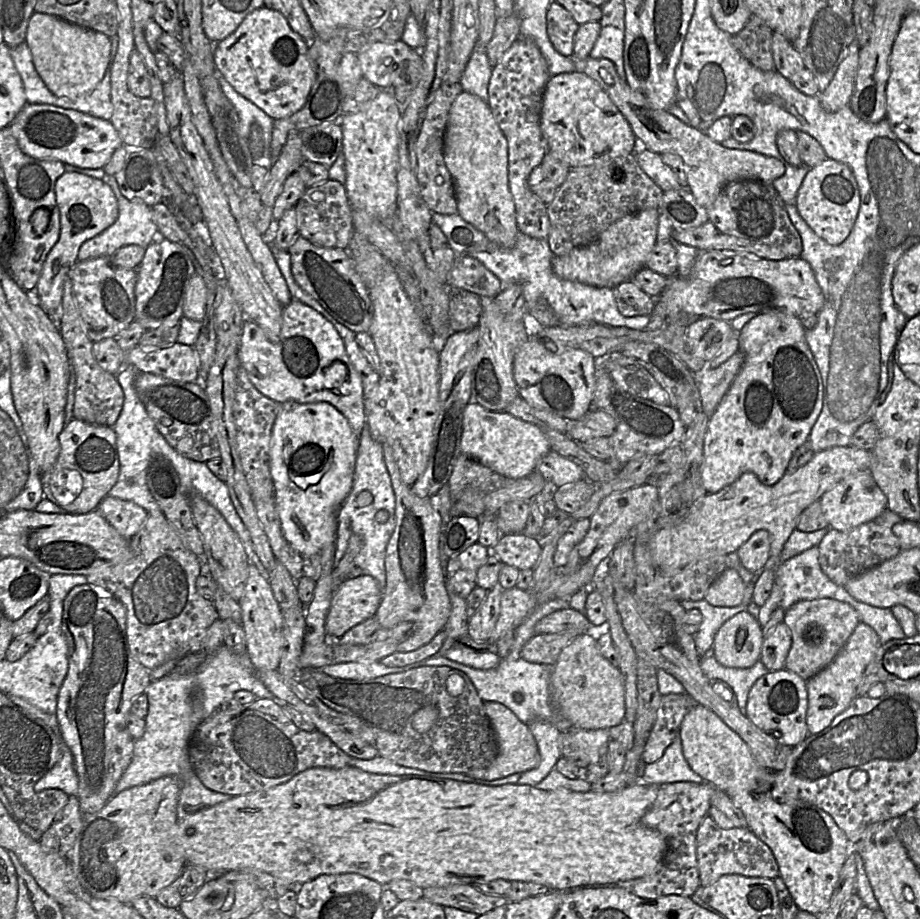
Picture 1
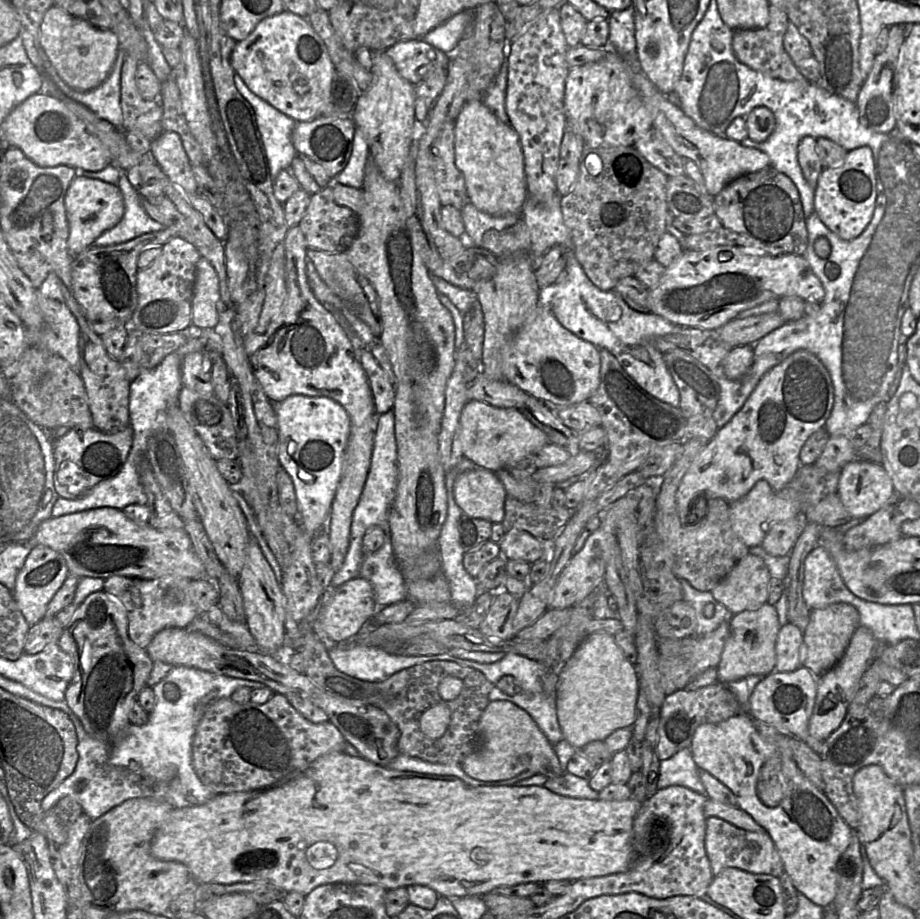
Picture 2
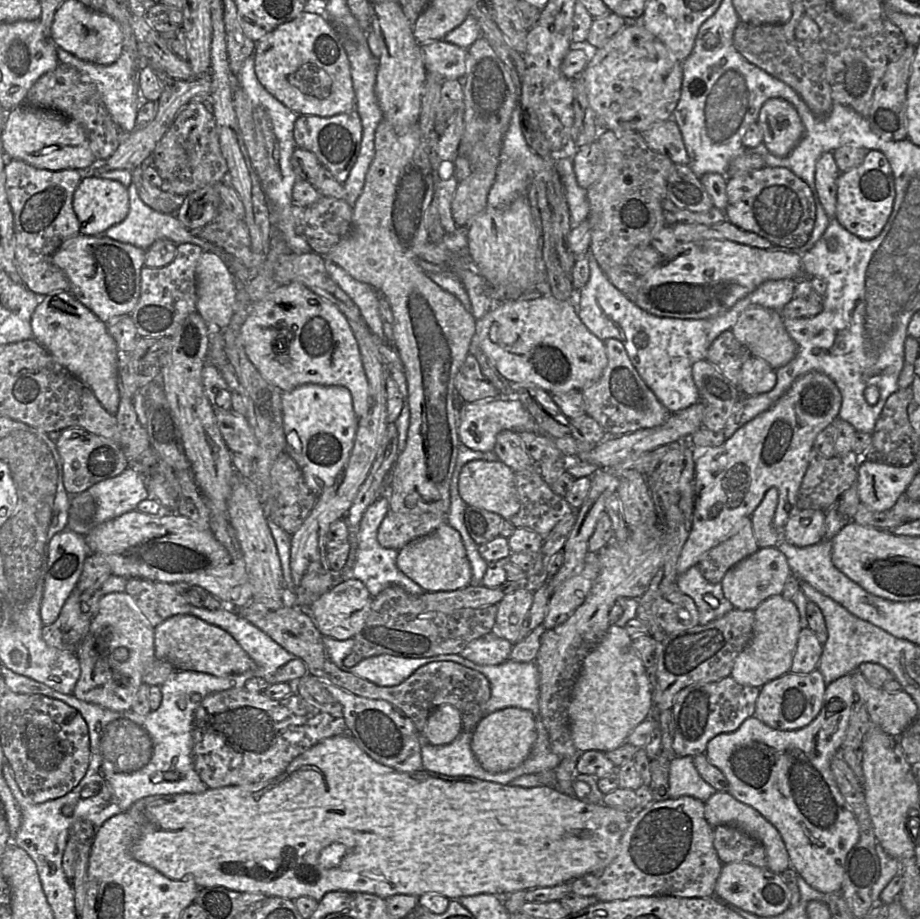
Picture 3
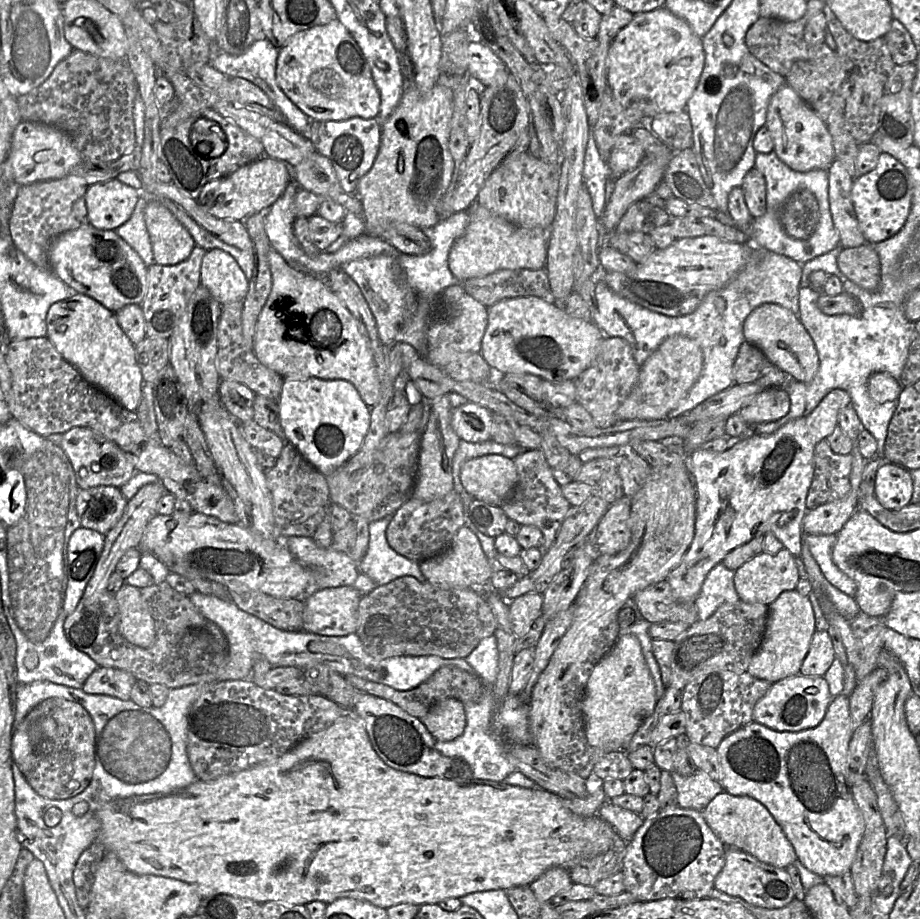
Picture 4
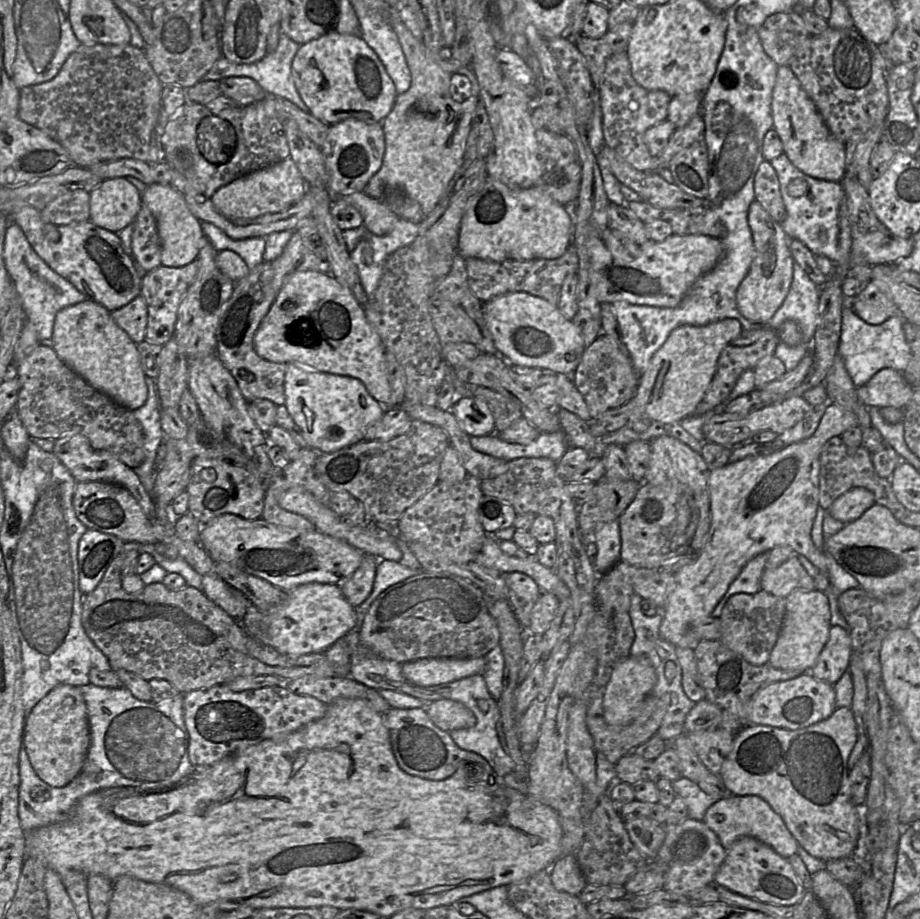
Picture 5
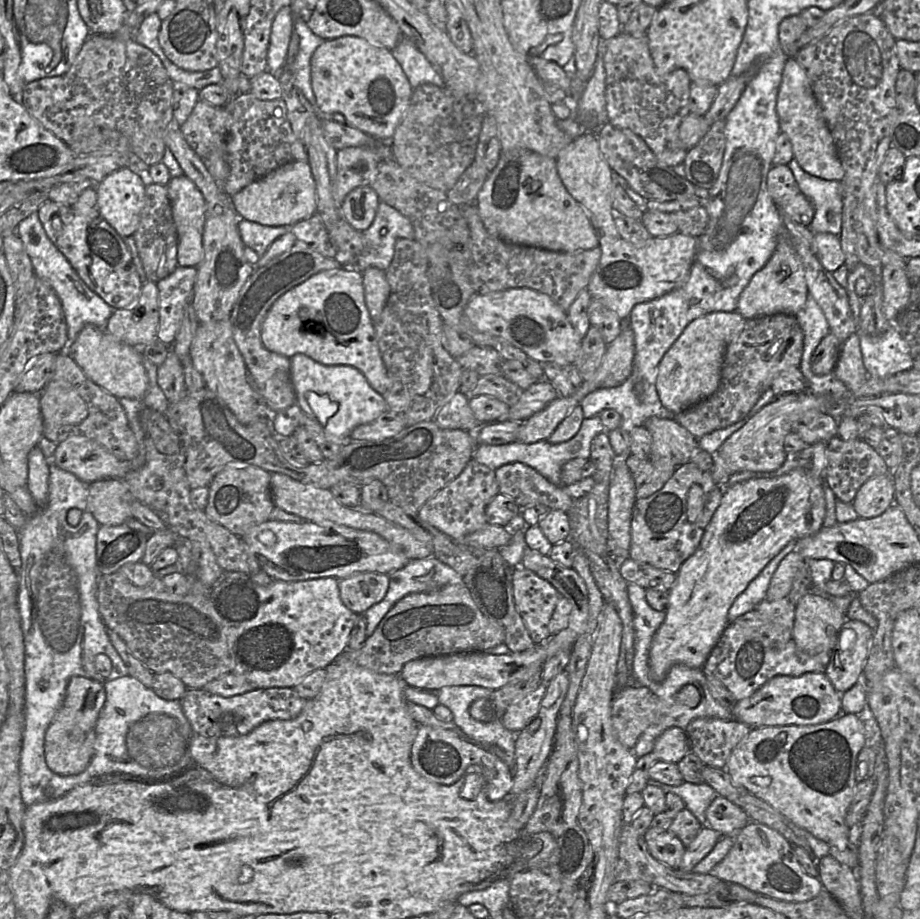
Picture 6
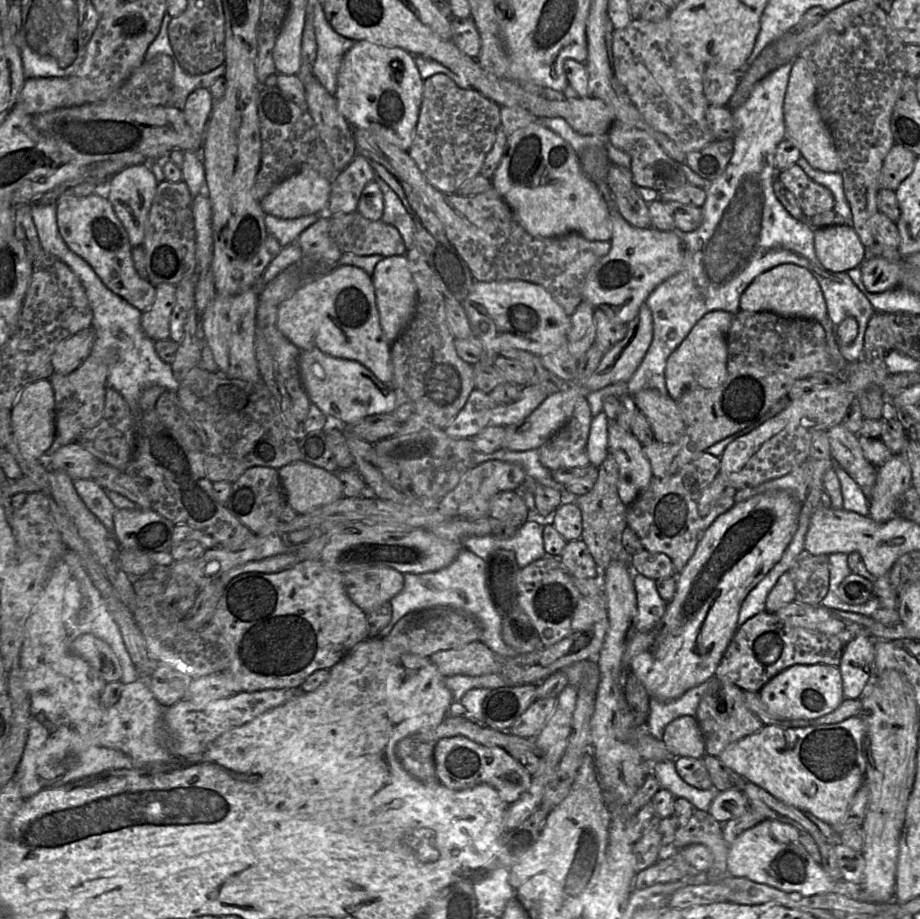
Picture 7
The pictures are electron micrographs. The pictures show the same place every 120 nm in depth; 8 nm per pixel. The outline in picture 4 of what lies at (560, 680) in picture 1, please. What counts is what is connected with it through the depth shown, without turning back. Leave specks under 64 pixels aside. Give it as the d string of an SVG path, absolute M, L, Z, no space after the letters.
M621 634L611 651L595 666L586 686L582 702L587 741L607 752L625 750L643 722L653 713L657 703L656 688L639 640L633 634Z

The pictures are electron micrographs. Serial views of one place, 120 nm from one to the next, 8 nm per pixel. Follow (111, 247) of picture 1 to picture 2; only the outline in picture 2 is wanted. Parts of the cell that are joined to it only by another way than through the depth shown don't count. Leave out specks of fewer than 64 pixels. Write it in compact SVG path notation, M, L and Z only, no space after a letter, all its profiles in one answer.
M124 172L119 178L117 186L124 198L124 215L116 226L105 231L94 241L94 246L120 244L143 234L158 232L165 228L147 214L142 206L140 195L133 188Z

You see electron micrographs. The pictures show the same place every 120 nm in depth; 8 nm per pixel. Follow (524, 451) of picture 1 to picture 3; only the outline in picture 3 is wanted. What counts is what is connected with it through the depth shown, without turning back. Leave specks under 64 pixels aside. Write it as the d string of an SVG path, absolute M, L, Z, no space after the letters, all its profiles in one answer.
M498 397L463 404L459 413L458 435L461 444L475 451L494 451L498 433L511 430L518 433L536 432L538 424L517 398Z

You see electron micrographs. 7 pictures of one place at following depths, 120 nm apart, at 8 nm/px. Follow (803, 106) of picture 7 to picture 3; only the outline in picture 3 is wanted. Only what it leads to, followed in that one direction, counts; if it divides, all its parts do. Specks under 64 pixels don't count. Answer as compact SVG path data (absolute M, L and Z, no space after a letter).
M781 98L764 103L756 124L762 130L763 145L777 157L788 156L805 132L794 106Z

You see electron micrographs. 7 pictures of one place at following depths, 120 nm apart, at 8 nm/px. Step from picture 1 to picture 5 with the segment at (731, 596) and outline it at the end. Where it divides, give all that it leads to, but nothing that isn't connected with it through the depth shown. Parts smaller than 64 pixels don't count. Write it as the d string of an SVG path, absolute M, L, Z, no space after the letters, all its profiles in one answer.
M796 554L777 568L766 568L760 584L762 591L781 598L786 598L796 589L816 590L814 578L804 569Z

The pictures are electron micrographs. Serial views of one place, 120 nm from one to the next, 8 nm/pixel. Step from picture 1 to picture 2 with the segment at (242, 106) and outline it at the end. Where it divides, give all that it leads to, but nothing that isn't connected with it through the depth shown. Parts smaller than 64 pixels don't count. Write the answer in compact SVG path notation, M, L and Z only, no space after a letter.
M235 74L234 82L237 90L254 109L274 182L281 171L289 169L297 154L292 142L296 122L254 94L239 75Z

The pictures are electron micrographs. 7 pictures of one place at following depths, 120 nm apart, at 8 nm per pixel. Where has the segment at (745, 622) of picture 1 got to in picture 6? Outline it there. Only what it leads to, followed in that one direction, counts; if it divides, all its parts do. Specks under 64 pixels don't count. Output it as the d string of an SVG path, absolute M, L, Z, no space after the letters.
M806 594L795 606L792 640L809 654L832 652L846 621L844 613L829 598Z

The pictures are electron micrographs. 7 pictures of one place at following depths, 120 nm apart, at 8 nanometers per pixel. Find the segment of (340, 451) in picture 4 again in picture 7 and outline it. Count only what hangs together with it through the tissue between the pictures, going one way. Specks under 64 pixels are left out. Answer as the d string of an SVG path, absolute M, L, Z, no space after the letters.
M313 348L301 351L299 373L311 404L326 416L336 419L336 425L348 427L367 416L388 414L395 408L393 387L380 382L369 369L357 361L335 358Z

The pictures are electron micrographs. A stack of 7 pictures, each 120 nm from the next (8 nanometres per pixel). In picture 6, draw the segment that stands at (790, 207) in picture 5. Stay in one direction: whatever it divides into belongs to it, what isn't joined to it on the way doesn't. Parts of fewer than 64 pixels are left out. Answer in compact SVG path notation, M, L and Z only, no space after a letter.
M794 158L788 163L800 190L815 208L809 225L814 233L839 236L842 227L842 185L839 181L825 180L807 173Z

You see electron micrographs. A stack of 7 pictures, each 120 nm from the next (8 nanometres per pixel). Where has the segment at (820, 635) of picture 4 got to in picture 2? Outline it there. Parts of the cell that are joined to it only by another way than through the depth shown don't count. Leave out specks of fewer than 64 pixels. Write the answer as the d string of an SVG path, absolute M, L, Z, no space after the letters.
M791 622L783 624L776 641L777 672L792 672L802 666L803 630Z

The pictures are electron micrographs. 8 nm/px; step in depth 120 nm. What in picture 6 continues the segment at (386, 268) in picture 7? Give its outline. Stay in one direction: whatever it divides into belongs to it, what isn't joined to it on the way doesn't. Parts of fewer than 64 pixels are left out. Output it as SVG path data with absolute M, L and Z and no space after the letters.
M370 267L362 272L365 304L372 318L377 321L390 294L385 270Z

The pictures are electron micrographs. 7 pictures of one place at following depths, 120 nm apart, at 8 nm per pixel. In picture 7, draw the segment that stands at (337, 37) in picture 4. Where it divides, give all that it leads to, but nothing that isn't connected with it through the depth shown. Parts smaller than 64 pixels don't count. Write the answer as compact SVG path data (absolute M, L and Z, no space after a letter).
M360 40L342 59L334 97L338 111L352 126L370 131L407 152L419 116L423 82L411 53Z

